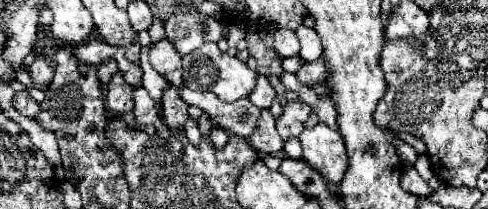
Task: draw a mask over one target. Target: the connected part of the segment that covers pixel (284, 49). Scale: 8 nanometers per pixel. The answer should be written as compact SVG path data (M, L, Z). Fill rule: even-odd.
M275 30L273 46L281 58L289 58L289 56L299 54L299 40L293 30Z

